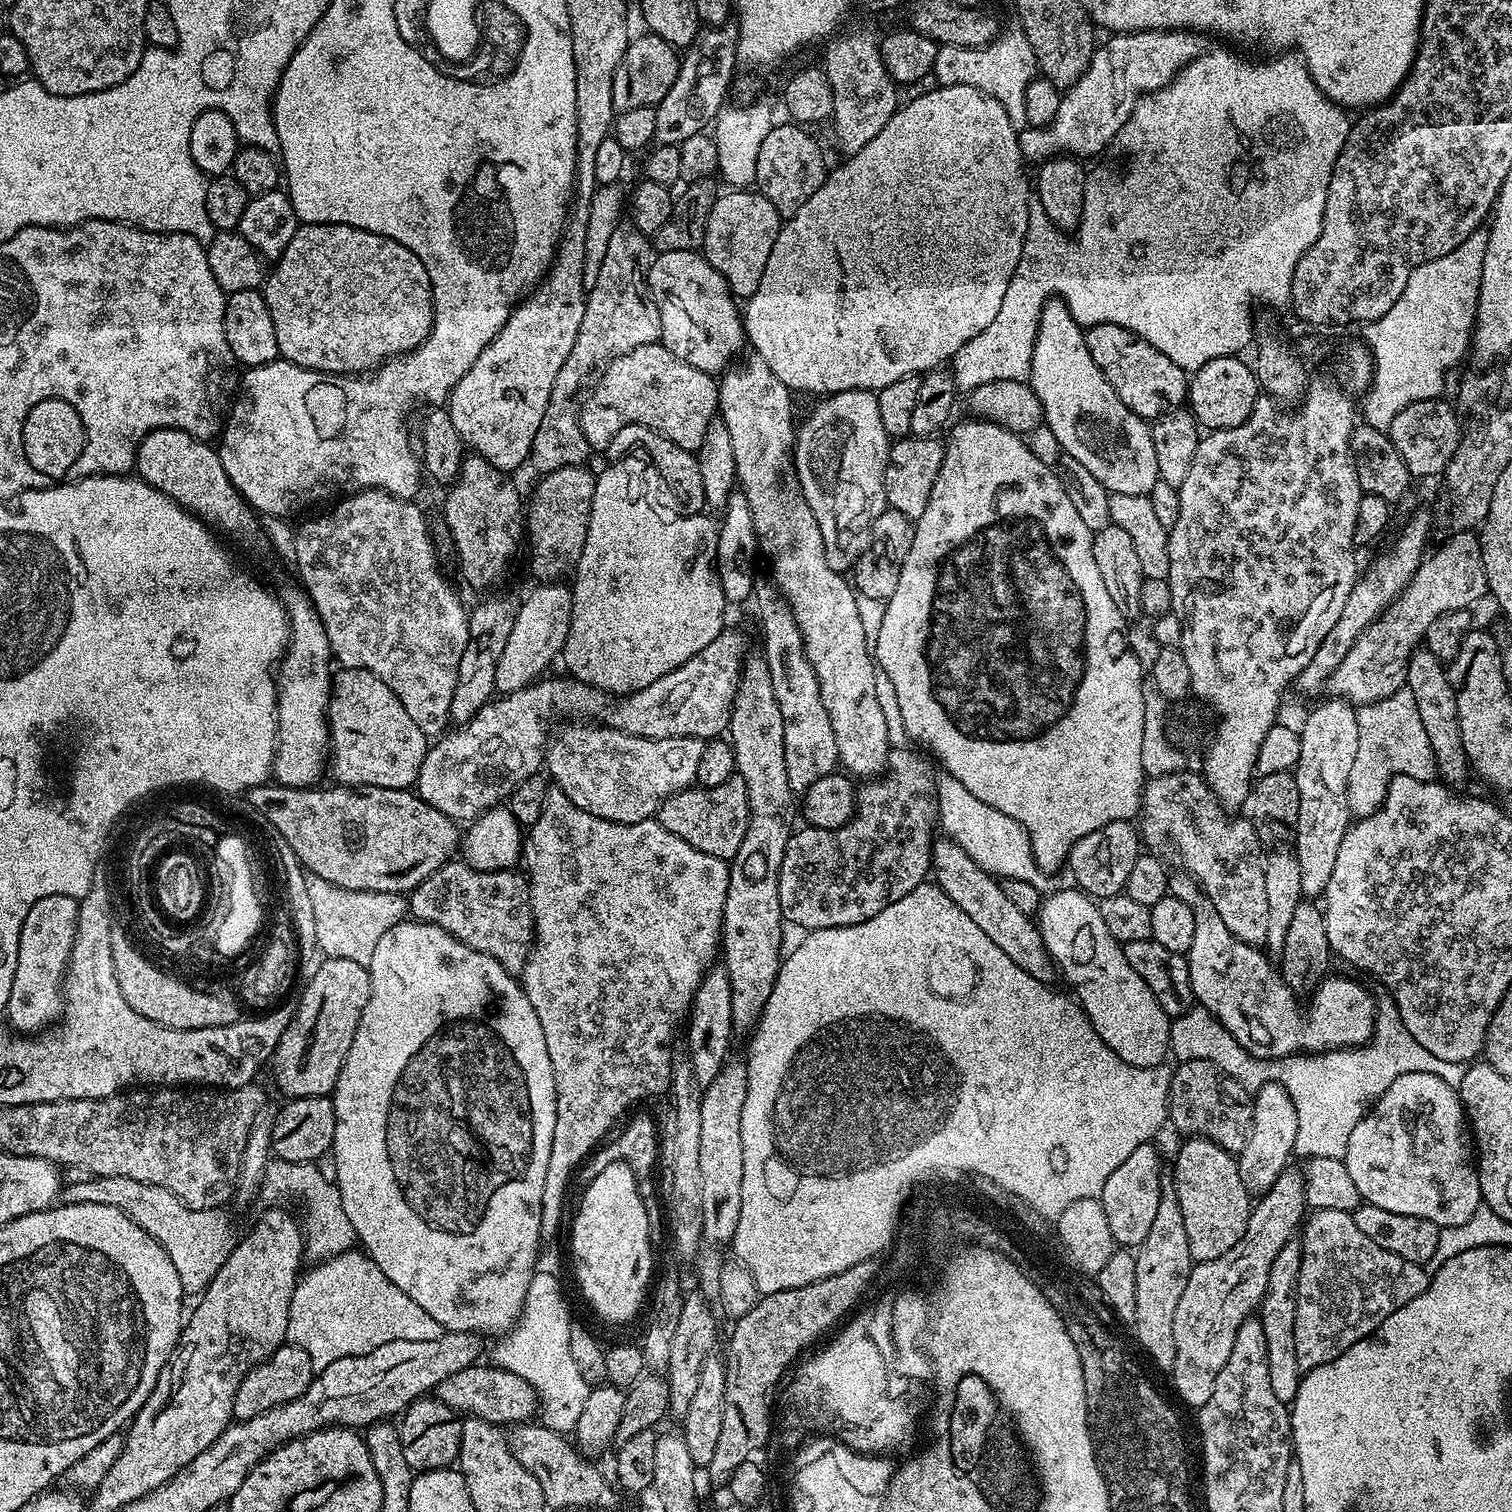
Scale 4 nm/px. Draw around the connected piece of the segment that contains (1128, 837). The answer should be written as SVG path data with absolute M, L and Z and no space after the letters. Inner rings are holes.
M1119 820L1102 826L1102 830L1094 830L1094 834L1086 834L1086 838L1078 841L1070 850L1066 868L1076 879L1079 891L1102 901L1123 893L1126 878L1130 878L1130 870L1141 854L1142 841L1137 825L1131 820Z

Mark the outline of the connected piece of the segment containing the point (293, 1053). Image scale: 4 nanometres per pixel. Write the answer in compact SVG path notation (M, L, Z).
M330 956L321 961L316 973L309 978L300 1001L294 1004L292 1020L272 1051L270 1069L284 1098L331 1097L338 1074L346 1062L350 1042L354 1042L362 1010L366 1010L370 998L367 967L352 962L350 958Z

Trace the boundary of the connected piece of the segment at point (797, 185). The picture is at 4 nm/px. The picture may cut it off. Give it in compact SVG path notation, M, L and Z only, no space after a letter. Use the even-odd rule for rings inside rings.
M795 122L777 123L766 134L762 147L758 149L758 170L755 187L778 210L781 218L794 215L810 199L810 194L822 186L828 177L830 164L824 161L820 144L811 136L807 127Z

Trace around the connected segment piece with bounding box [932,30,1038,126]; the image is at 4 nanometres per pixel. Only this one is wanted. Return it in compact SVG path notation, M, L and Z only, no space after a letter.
M1019 30L1001 31L1000 35L984 48L963 48L945 44L937 47L936 61L932 67L940 86L945 84L969 84L1002 102L1010 122L1017 126L1025 123L1024 95L1026 86L1037 75L1036 59L1030 42Z

